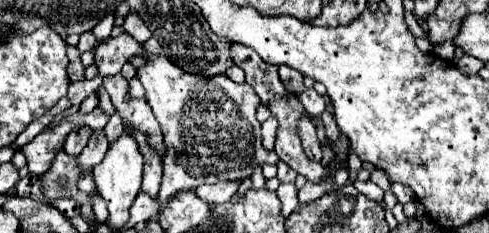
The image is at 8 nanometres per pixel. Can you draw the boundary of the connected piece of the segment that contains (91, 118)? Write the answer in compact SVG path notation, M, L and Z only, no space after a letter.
M95 108L89 114L83 112L75 112L67 118L63 118L57 126L51 126L43 132L39 132L29 144L25 144L21 150L27 156L27 166L29 172L35 176L41 176L49 170L51 160L57 156L57 152L61 150L61 146L65 144L67 136L83 126L89 126L91 130L103 130L105 124L109 122L109 116L101 110Z

